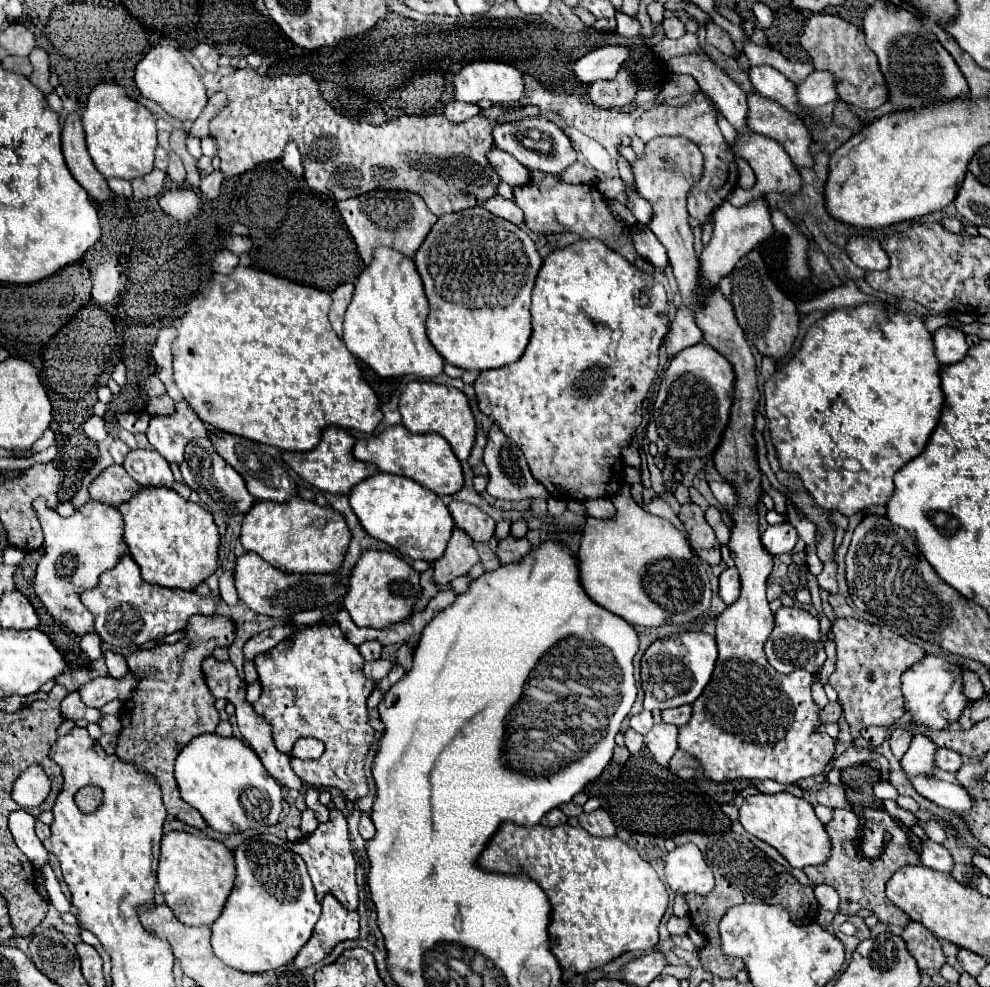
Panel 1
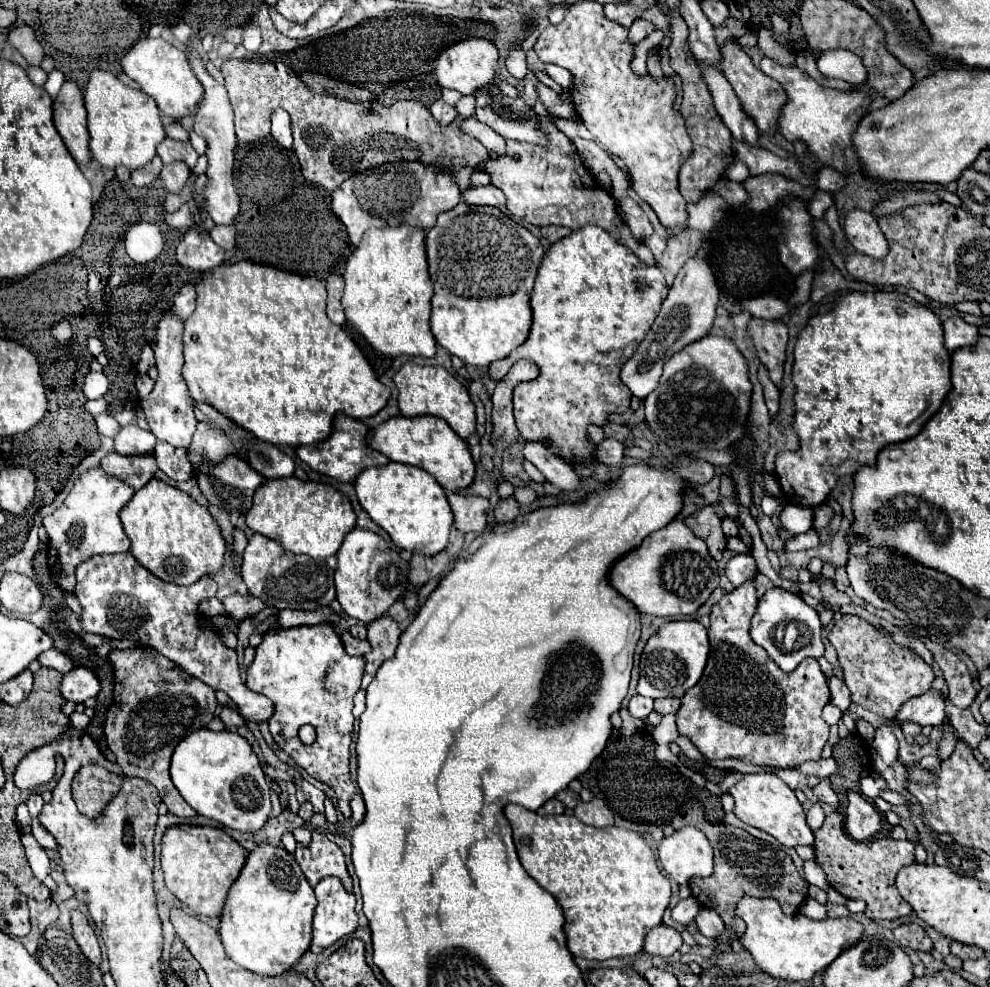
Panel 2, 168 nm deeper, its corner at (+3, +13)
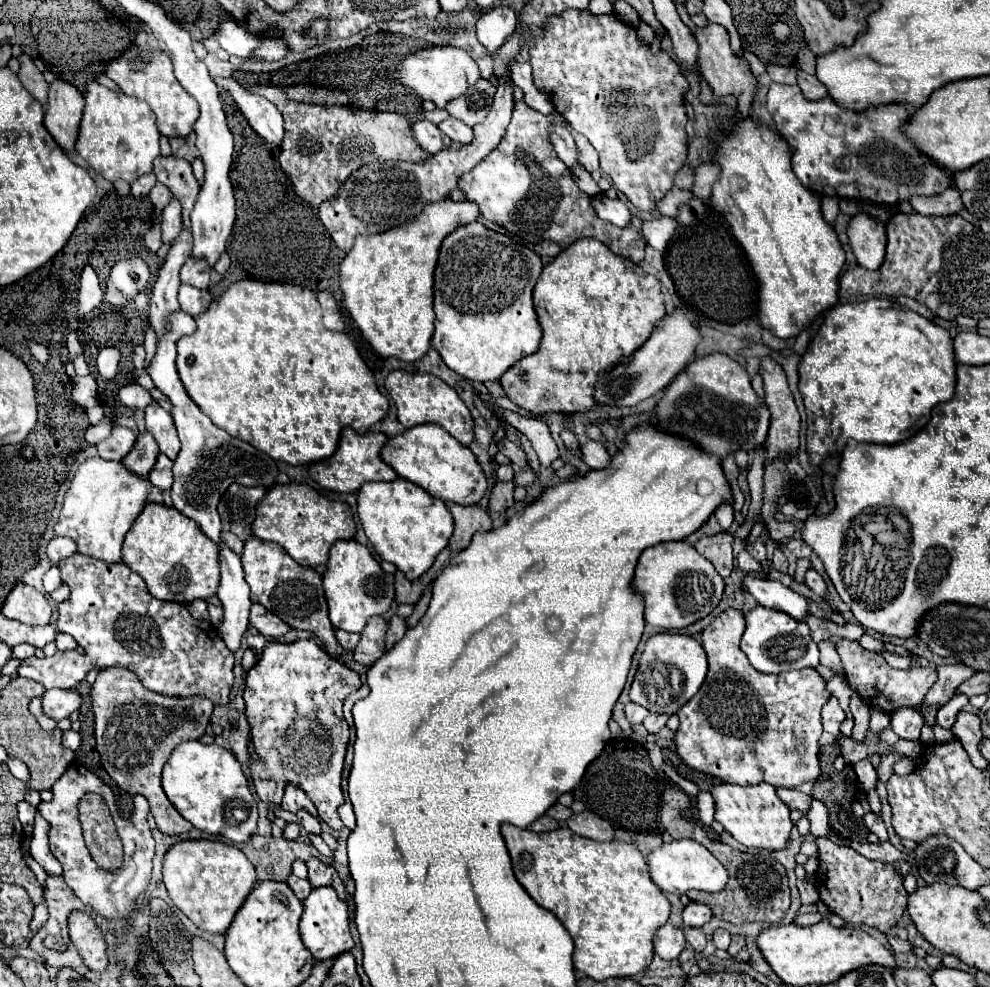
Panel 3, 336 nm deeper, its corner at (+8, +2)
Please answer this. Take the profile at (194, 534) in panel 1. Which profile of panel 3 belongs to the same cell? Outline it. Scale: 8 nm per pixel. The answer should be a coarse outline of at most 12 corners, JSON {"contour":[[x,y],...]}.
{"contour":[[146,503],[122,561],[156,599],[208,599],[216,543],[184,513]]}

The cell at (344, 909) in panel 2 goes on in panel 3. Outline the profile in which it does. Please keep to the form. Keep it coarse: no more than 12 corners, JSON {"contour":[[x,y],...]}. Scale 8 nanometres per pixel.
{"contour":[[332,887],[304,899],[300,933],[316,961],[354,947]]}

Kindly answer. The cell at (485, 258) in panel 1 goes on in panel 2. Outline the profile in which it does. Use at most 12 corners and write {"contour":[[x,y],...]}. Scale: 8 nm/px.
{"contour":[[501,208],[427,232],[431,332],[489,366],[531,330],[545,248]]}

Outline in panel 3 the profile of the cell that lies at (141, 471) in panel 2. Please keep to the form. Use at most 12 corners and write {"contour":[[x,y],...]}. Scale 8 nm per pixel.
{"contour":[[148,431],[136,445],[122,465],[130,473],[148,479],[158,449]]}

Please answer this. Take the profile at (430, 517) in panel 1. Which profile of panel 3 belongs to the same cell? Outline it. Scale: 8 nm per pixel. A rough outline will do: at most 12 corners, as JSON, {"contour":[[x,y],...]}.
{"contour":[[402,477],[364,483],[358,519],[408,579],[452,535],[444,501]]}

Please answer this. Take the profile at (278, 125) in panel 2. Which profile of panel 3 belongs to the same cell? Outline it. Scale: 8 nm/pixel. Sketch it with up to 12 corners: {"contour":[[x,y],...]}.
{"contour":[[232,77],[213,78],[238,103],[248,125],[272,147],[280,147],[280,111],[248,93]]}

